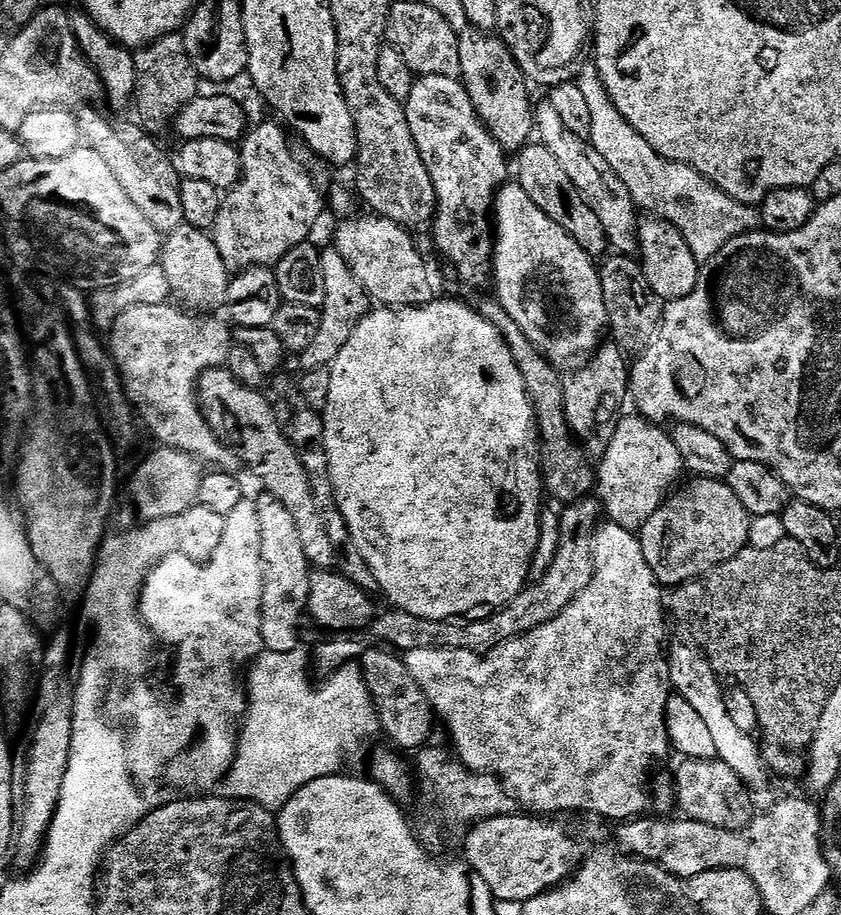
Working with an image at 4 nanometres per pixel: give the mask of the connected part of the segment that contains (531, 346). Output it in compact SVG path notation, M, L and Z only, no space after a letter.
M484 300L478 304L478 311L503 334L514 354L514 360L518 362L518 368L522 370L522 378L526 382L532 405L535 406L536 422L539 426L540 469L545 493L562 501L562 504L583 499L595 487L596 472L593 465L590 466L591 459L587 451L575 439L566 422L561 373L559 370L557 372L557 367L548 356L526 336L521 321L517 317L515 320L498 301Z

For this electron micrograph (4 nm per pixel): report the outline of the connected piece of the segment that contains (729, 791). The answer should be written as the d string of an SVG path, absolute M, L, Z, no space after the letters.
M681 759L676 768L676 780L674 779L674 804L681 808L683 815L694 822L702 822L706 826L714 826L718 830L738 830L745 828L754 815L754 805L750 799L750 793L743 782L736 777L734 770L726 766L718 759L692 760Z

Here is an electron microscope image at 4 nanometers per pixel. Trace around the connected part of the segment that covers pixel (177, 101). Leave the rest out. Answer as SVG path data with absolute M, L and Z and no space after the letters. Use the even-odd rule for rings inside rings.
M170 31L150 39L135 53L136 95L135 103L140 103L140 112L148 120L168 120L179 113L188 100L198 94L202 83L192 56L188 53L186 42L179 31Z

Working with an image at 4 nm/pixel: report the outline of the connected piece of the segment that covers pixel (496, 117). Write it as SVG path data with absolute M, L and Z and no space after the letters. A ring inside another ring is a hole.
M481 26L465 27L458 32L458 72L464 81L464 89L470 94L480 120L492 131L505 153L519 153L534 136L534 100L528 97L525 73L499 35Z

